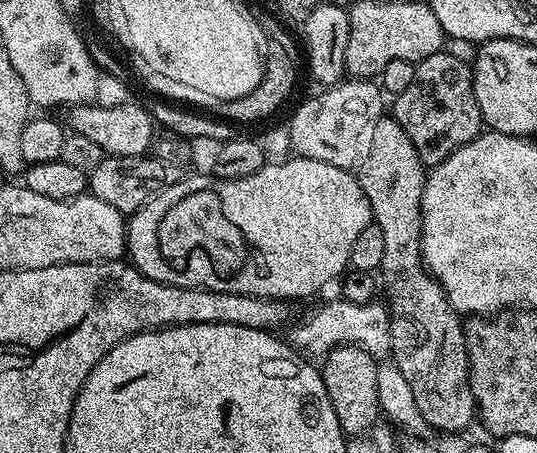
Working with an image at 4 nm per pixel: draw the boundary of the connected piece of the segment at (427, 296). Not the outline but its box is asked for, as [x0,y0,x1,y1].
[356,119,477,433]

